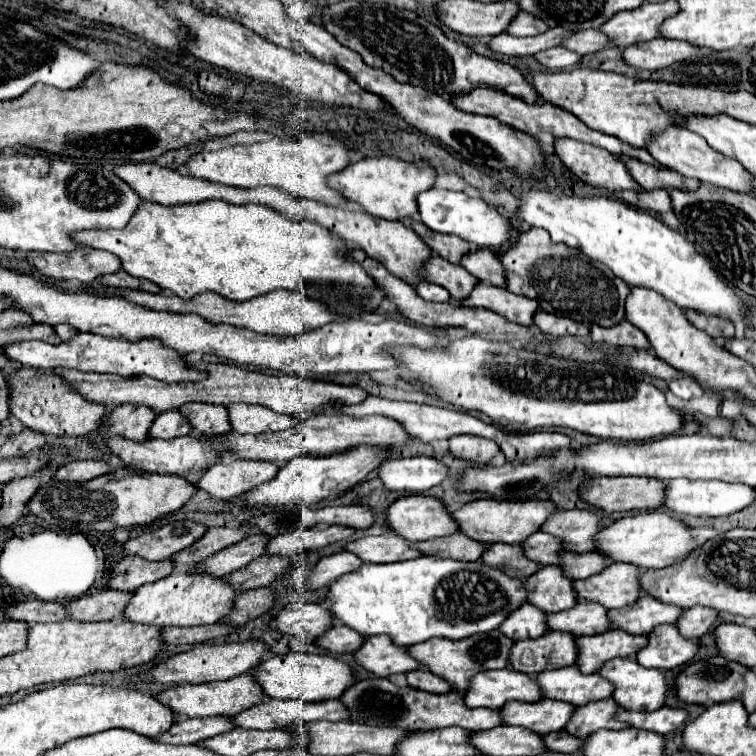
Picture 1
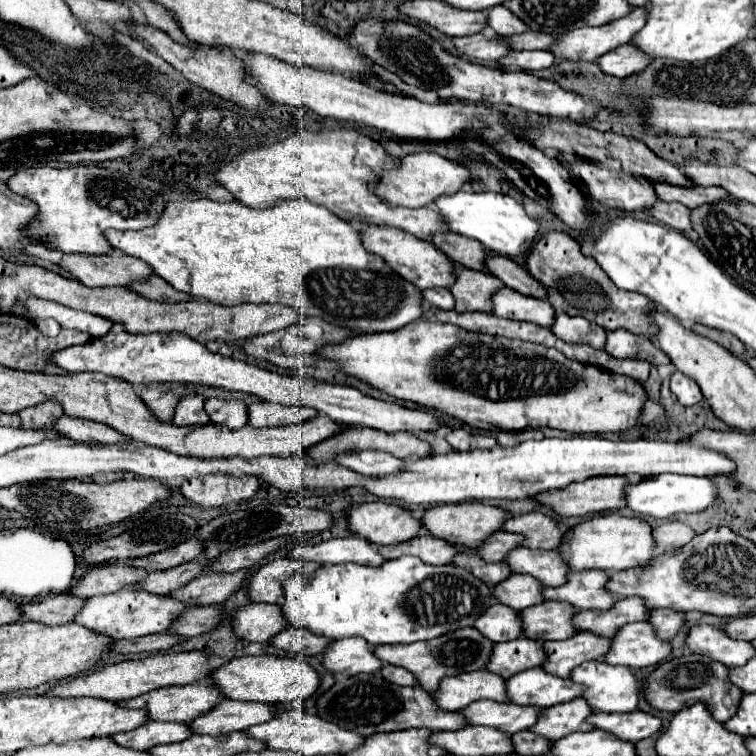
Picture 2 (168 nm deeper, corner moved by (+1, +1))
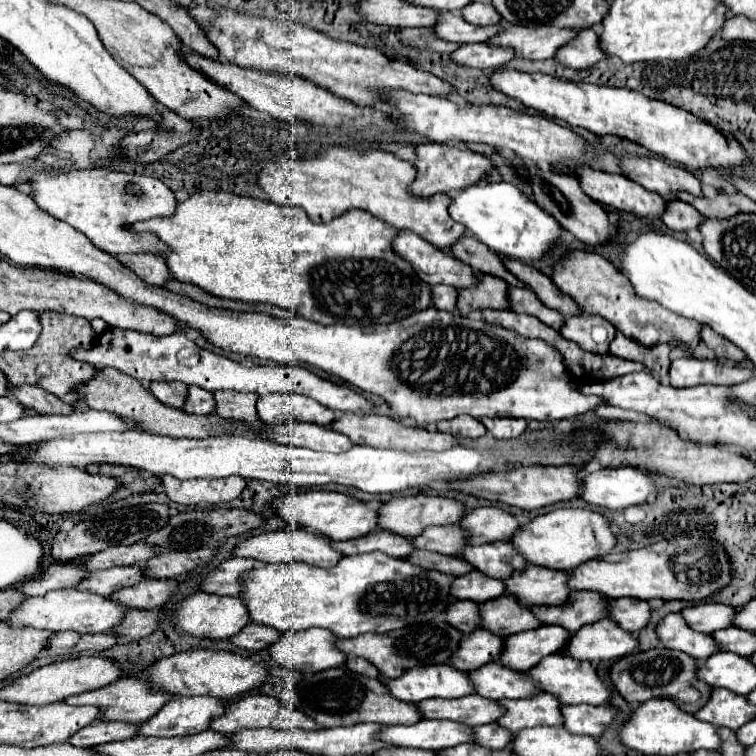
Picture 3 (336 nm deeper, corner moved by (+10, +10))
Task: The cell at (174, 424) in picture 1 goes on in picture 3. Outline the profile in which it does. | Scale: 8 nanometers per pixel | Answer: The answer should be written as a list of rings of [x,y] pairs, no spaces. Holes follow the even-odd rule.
[[[188,386],[188,398],[182,410],[188,414],[212,414],[214,412],[212,392],[200,390],[200,386]]]

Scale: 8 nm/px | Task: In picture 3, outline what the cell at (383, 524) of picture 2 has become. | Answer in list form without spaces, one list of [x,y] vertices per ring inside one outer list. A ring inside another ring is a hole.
[[[340,492],[288,494],[284,500],[274,500],[272,506],[290,524],[294,524],[298,528],[316,530],[316,532],[320,532],[332,540],[352,540],[352,538],[360,538],[360,536],[370,534],[370,532],[380,528],[380,524],[378,524],[380,514],[376,510],[372,510],[362,500],[352,498],[348,494],[340,494]]]

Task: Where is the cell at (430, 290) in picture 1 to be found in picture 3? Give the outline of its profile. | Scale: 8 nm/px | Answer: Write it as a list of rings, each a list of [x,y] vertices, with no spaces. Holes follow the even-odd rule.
[[[442,284],[432,286],[432,302],[434,302],[434,308],[452,312],[456,306],[456,288],[442,286]]]

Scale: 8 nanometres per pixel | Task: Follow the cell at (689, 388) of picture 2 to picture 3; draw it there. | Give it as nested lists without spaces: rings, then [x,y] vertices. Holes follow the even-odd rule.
[[[678,358],[670,366],[670,384],[674,388],[692,388],[700,384],[740,384],[752,376],[752,368],[724,366],[716,360]]]

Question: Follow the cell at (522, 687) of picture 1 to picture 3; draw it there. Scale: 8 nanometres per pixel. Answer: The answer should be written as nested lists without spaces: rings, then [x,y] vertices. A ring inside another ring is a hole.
[[[450,664],[418,666],[416,670],[408,670],[404,678],[380,680],[388,686],[392,696],[412,704],[428,698],[462,698],[474,694],[474,684],[468,672],[462,672]]]

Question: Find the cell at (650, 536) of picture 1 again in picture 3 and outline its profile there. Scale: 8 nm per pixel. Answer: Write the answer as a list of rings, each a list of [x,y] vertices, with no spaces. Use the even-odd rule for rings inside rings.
[[[558,508],[522,526],[520,536],[516,536],[512,544],[530,558],[530,564],[548,566],[554,570],[574,570],[588,560],[610,554],[616,546],[616,540],[618,538],[612,532],[610,520],[600,512],[586,508]]]

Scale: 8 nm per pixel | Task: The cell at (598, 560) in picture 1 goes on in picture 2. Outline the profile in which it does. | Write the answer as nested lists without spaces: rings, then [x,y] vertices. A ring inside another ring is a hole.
[[[517,547],[517,551],[509,551],[509,559],[503,561],[509,563],[515,573],[531,575],[545,587],[557,587],[567,579],[567,567],[557,551]]]

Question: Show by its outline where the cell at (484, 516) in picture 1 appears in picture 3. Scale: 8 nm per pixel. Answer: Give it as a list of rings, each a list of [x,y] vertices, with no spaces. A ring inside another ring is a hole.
[[[400,496],[392,498],[380,508],[380,528],[392,530],[394,534],[416,538],[422,530],[428,526],[444,526],[444,524],[456,524],[466,516],[466,508],[460,500],[444,498],[444,496]]]

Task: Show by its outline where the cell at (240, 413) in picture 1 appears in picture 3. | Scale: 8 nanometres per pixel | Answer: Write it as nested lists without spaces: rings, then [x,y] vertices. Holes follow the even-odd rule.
[[[264,394],[258,398],[256,410],[264,424],[282,424],[288,420],[300,420],[328,426],[328,422],[334,420],[332,410],[300,394]]]

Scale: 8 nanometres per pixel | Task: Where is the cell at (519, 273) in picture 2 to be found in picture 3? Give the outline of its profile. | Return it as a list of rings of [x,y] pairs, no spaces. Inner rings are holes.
[[[502,256],[502,264],[506,266],[506,270],[510,270],[520,282],[524,282],[528,288],[532,288],[536,292],[536,296],[548,306],[554,308],[562,314],[576,314],[580,312],[580,308],[572,302],[572,298],[568,298],[566,294],[562,296],[562,292],[558,290],[558,286],[540,270],[536,270],[534,266],[528,266],[524,262],[516,262],[512,258],[504,258]]]

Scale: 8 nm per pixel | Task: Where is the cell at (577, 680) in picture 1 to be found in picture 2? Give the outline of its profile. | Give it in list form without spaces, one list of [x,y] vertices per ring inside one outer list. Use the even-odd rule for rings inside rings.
[[[541,667],[519,671],[517,675],[507,679],[507,695],[509,703],[517,705],[533,705],[533,707],[553,707],[575,699],[581,695],[585,687],[545,673]]]

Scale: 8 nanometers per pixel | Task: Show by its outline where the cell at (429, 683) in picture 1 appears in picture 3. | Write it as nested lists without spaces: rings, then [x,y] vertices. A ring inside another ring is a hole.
[[[350,656],[348,660],[346,660],[346,666],[350,668],[350,670],[354,670],[354,672],[358,672],[358,674],[364,674],[364,676],[370,676],[370,678],[380,678],[382,674],[380,674],[380,670],[374,666],[374,664],[370,664],[368,660],[364,660],[364,658],[358,658],[358,656]]]

